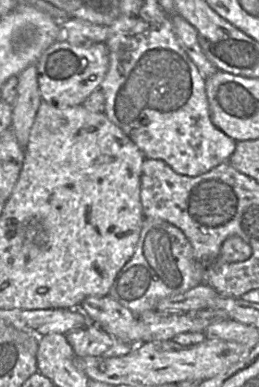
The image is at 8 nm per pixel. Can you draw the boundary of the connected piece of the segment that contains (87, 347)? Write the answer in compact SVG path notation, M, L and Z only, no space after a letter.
M97 325L69 331L65 338L77 357L102 356L115 340Z

